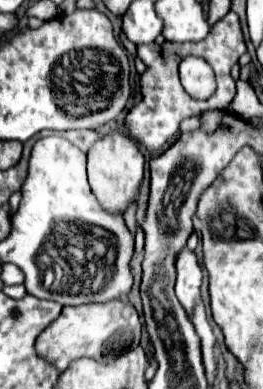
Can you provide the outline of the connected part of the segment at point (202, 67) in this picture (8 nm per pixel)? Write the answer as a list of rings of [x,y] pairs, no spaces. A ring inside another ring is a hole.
[[[188,56],[179,64],[179,77],[183,88],[192,98],[206,100],[210,94],[214,94],[216,80],[210,64],[206,60]]]

